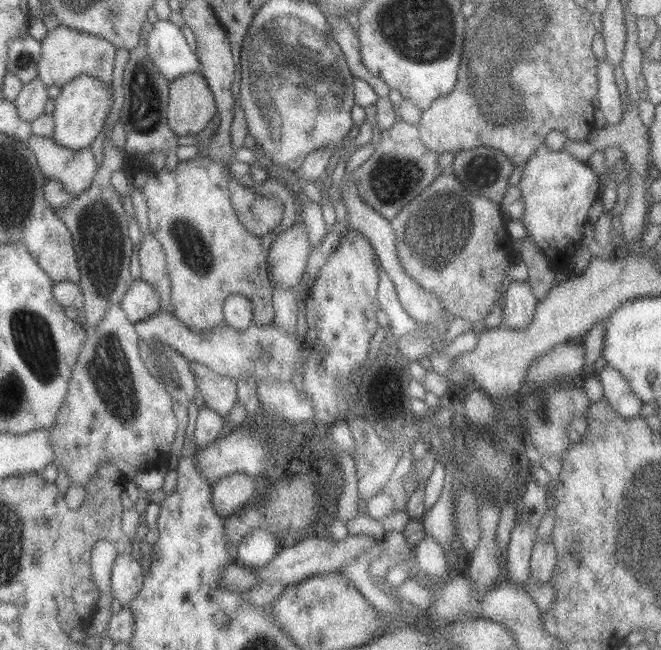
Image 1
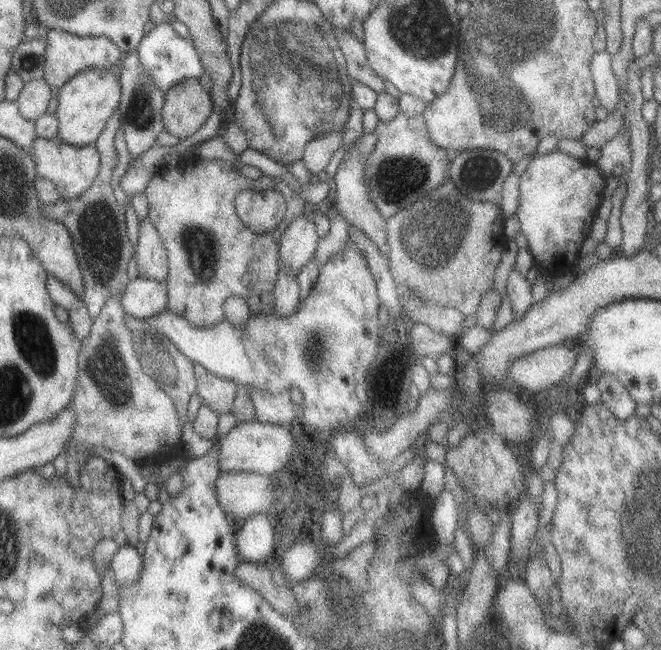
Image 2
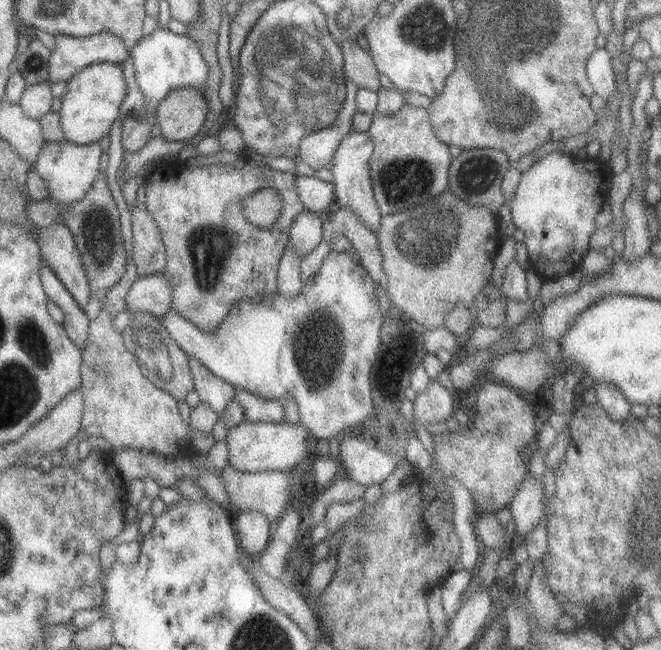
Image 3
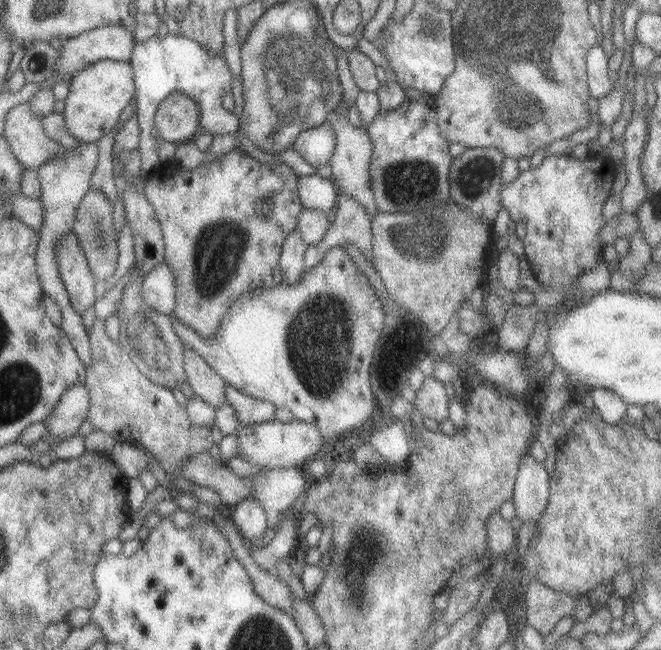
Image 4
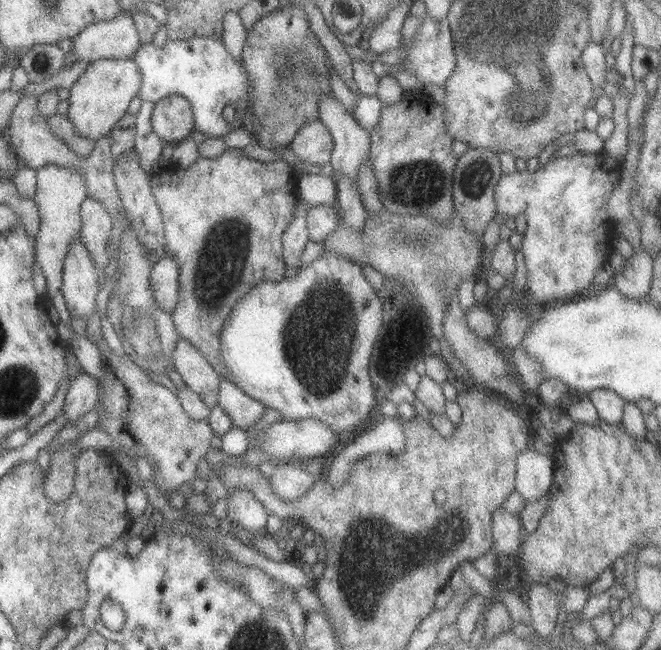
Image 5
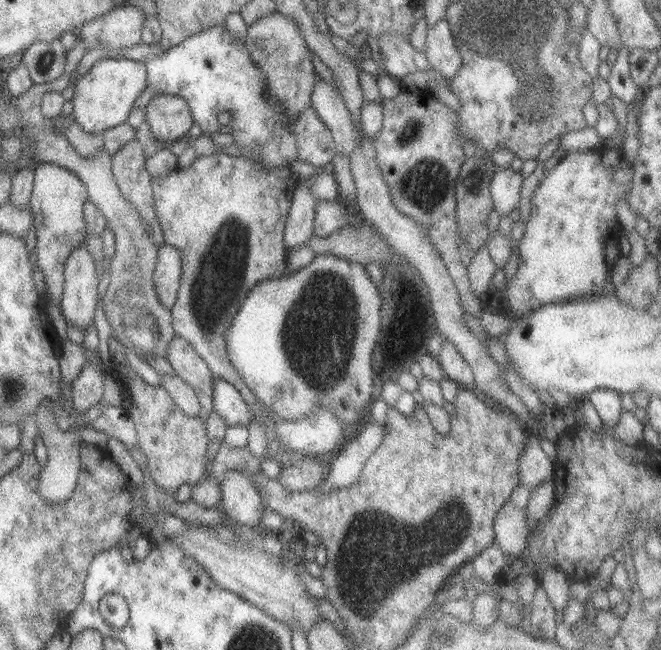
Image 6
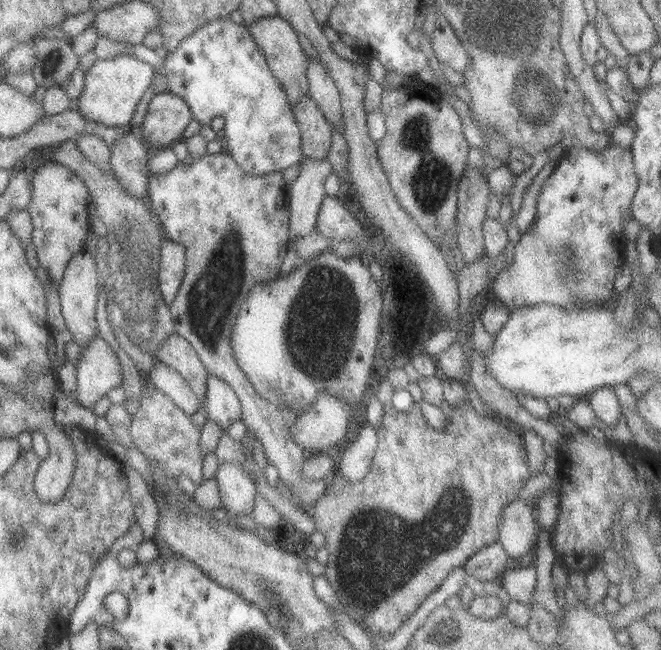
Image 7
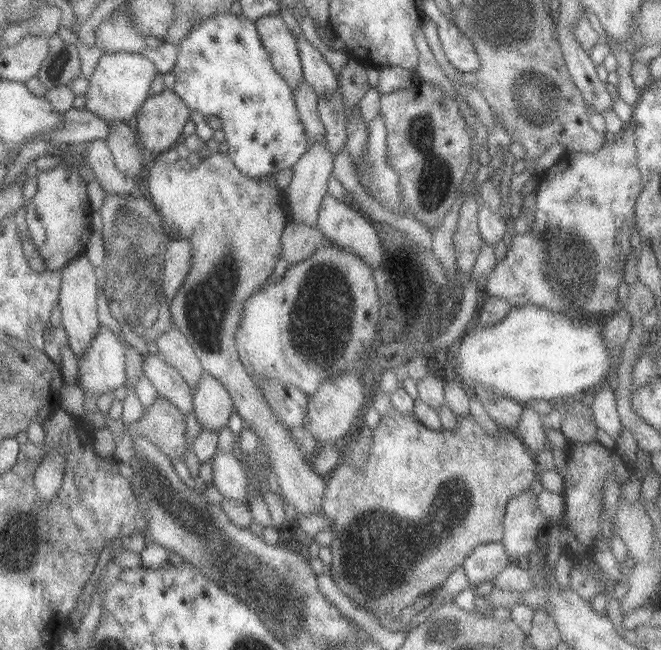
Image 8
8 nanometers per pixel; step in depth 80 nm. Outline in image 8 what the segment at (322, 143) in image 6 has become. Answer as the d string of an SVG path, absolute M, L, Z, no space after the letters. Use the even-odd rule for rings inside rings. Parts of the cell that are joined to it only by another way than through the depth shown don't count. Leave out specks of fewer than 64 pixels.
M302 80L292 91L295 110L302 122L308 145L323 143L324 128L317 112L317 96Z

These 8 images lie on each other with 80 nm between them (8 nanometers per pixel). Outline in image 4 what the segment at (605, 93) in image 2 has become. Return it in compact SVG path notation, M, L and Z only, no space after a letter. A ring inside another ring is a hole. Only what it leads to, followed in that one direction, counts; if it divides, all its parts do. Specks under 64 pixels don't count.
M593 45L584 60L586 83L591 98L597 99L612 89L613 80L608 76L608 57L600 45Z

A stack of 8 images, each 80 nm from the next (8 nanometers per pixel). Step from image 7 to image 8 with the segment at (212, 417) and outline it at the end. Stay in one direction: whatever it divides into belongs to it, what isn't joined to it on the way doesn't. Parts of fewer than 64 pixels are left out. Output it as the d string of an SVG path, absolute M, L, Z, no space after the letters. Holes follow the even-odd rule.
M205 372L191 390L190 400L191 415L197 418L199 426L216 433L226 427L229 415L234 412L227 390Z

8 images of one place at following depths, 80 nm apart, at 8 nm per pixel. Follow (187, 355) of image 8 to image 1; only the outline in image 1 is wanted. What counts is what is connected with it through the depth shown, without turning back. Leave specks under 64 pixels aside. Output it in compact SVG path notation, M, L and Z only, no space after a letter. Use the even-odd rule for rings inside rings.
M196 363L193 366L194 382L197 392L201 394L204 407L223 418L236 404L236 380L219 376L211 370Z

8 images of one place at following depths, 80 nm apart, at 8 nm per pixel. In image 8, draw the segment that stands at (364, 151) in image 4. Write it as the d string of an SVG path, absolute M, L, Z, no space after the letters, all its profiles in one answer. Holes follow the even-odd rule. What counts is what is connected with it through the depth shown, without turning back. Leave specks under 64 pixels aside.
M296 38L296 47L300 60L302 80L304 80L310 89L321 98L332 94L338 88L338 82L335 80L333 70L325 59L307 40Z

